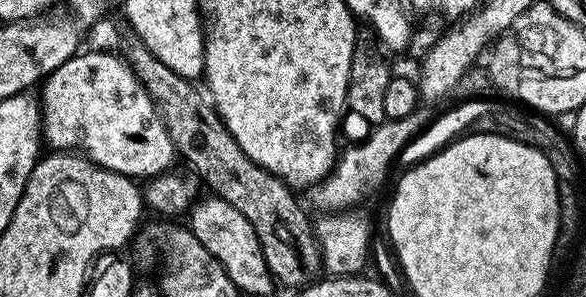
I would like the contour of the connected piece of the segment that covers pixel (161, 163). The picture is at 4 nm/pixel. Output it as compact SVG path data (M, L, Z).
M86 51L73 55L68 61L64 61L64 65L60 65L60 69L56 69L51 75L47 75L41 84L40 106L42 108L42 137L47 148L53 149L58 153L81 153L86 156L92 163L98 164L100 167L106 167L110 171L115 171L121 175L129 175L138 181L146 181L156 175L161 175L175 166L176 152L172 137L168 137L168 129L162 123L162 119L158 116L158 111L154 107L154 102L149 93L144 89L144 85L140 85L140 81L136 77L133 69L127 65L126 60L121 54L114 53L109 55L106 51Z

